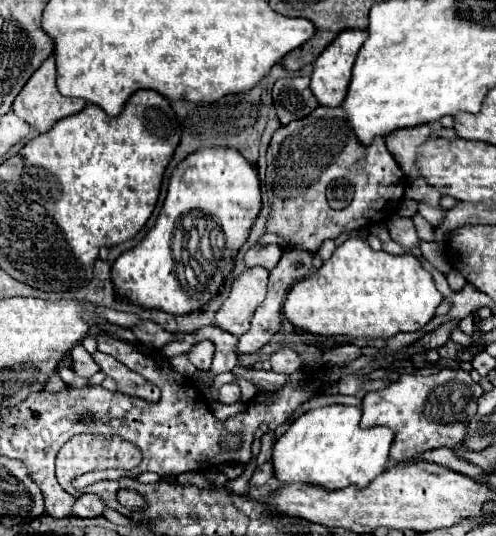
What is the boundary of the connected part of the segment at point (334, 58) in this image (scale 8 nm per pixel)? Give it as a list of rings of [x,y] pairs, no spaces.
[[[345,30],[315,60],[311,92],[321,106],[339,106],[343,102],[351,80],[351,68],[365,38],[365,30]]]

